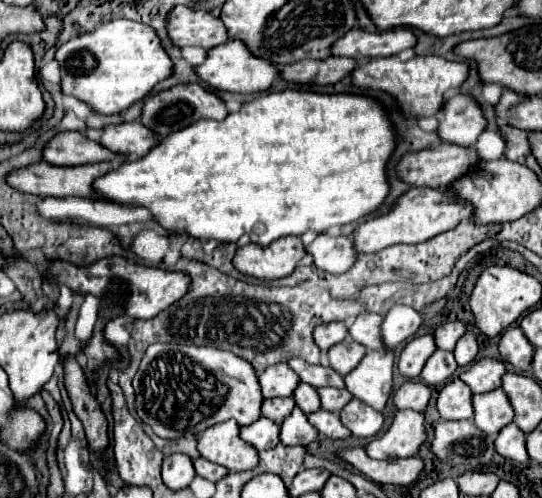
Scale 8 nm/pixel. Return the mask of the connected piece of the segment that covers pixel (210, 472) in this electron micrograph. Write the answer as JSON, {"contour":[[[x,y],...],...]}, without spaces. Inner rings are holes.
{"contour":[[[198,458],[194,460],[194,466],[196,466],[196,474],[210,480],[210,482],[218,482],[220,478],[224,478],[228,474],[228,470],[224,466],[218,466],[218,464],[212,464],[210,460],[206,458]]]}

